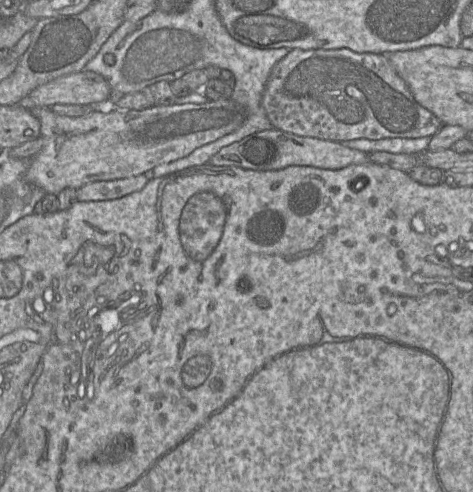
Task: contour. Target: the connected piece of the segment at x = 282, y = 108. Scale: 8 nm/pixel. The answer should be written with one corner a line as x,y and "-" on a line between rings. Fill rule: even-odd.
293,49
275,64
262,97
266,115
275,129
299,136
343,142
353,139
420,138
435,135
443,126
413,97
405,81
384,54
340,49

